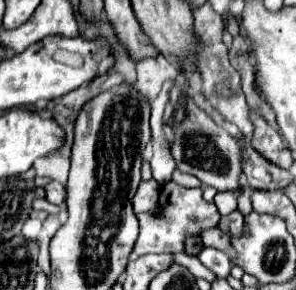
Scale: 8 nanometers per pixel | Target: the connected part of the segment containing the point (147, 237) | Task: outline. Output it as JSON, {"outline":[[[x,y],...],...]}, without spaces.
{"outline":[[[169,182],[161,188],[161,198],[159,198],[161,214],[137,214],[139,220],[139,238],[135,242],[135,256],[145,256],[145,254],[175,254],[183,252],[183,240],[187,234],[199,236],[201,230],[213,228],[219,224],[219,212],[217,206],[211,202],[203,200],[203,190],[201,188],[186,188]]]}

